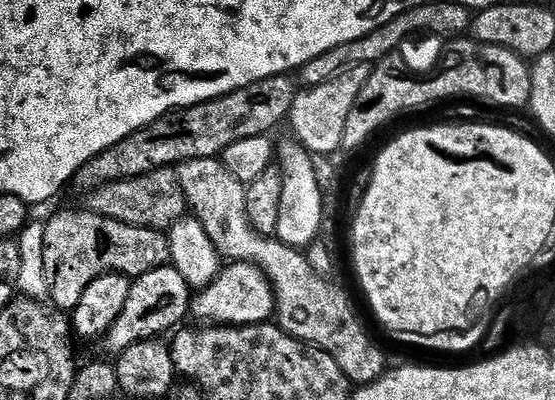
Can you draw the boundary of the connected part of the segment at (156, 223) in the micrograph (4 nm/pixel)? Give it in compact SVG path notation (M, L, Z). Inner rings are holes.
M160 166L159 169L153 170L153 176L143 174L143 180L124 178L121 182L101 184L99 194L87 196L87 206L94 214L114 218L123 224L146 226L162 232L168 231L174 222L178 222L187 214L185 193L179 184L176 169L171 166Z

